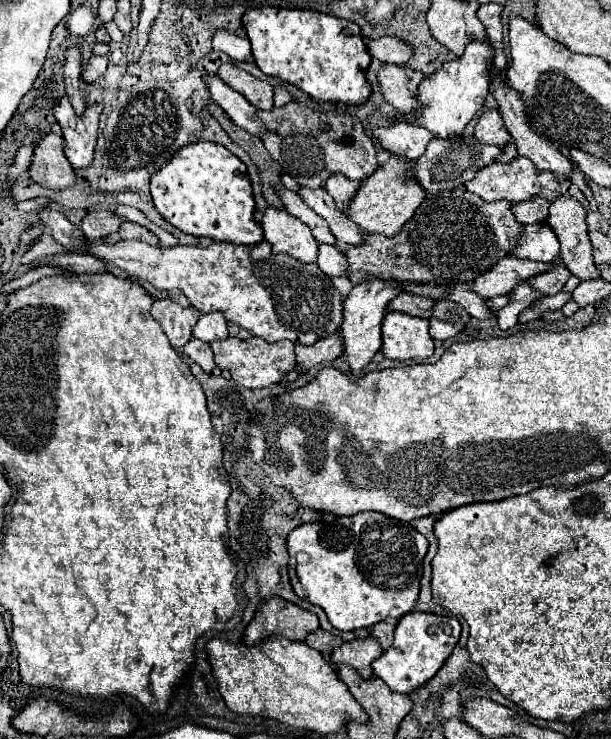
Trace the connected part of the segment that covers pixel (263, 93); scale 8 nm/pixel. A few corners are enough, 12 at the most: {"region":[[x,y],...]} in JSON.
{"region":[[226,63],[218,77],[256,109],[274,107],[274,89]]}

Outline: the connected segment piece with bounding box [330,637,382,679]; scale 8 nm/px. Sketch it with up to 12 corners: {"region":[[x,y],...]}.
{"region":[[354,639],[336,647],[330,661],[354,667],[370,679],[372,661],[382,655],[376,639]]}

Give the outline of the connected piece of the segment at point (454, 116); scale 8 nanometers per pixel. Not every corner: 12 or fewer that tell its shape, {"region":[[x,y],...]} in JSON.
{"region":[[494,47],[422,81],[424,107],[406,119],[440,139],[460,135],[488,97]]}

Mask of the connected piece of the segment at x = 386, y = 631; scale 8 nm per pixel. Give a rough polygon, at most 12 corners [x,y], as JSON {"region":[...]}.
{"region":[[388,621],[374,625],[372,635],[386,651],[394,641],[394,625]]}

